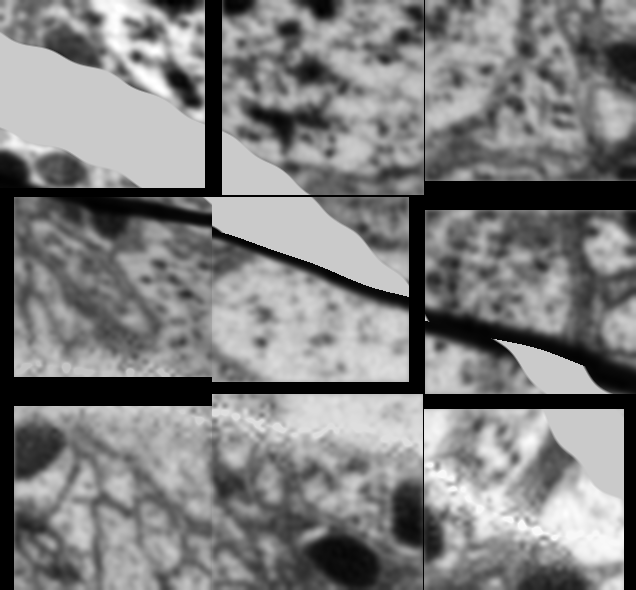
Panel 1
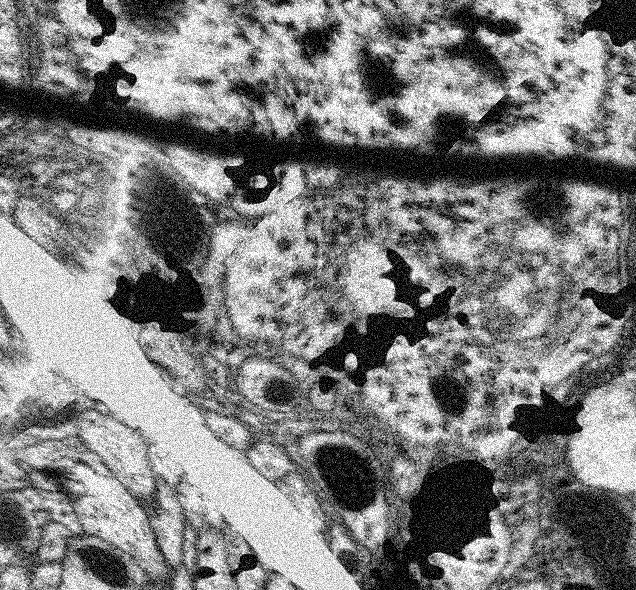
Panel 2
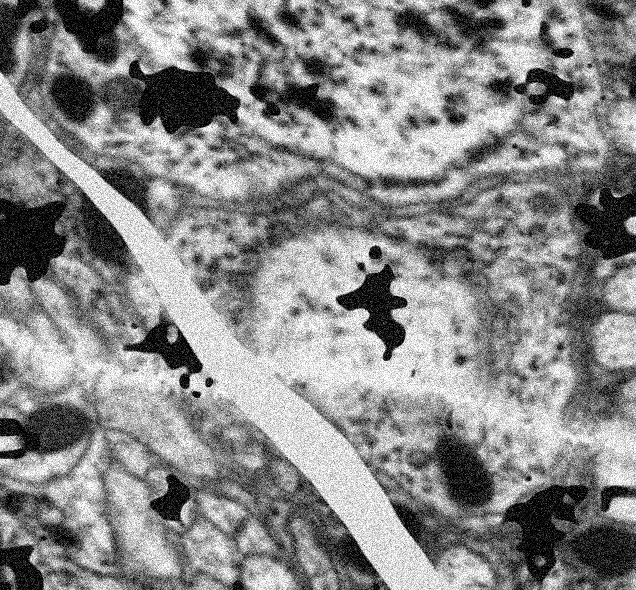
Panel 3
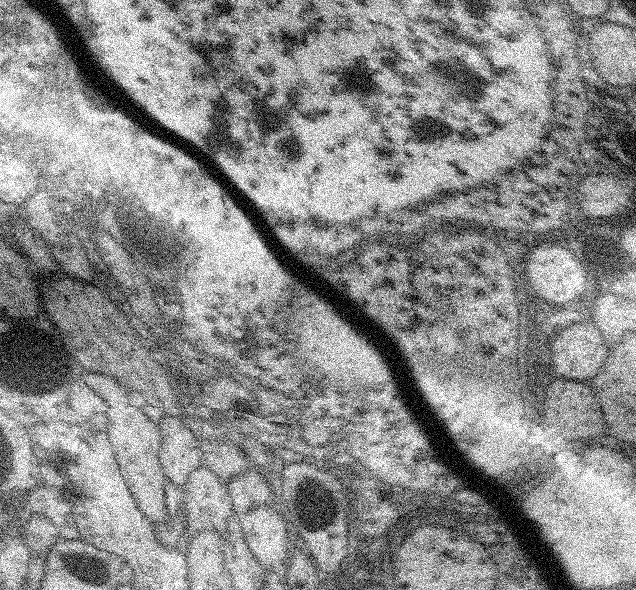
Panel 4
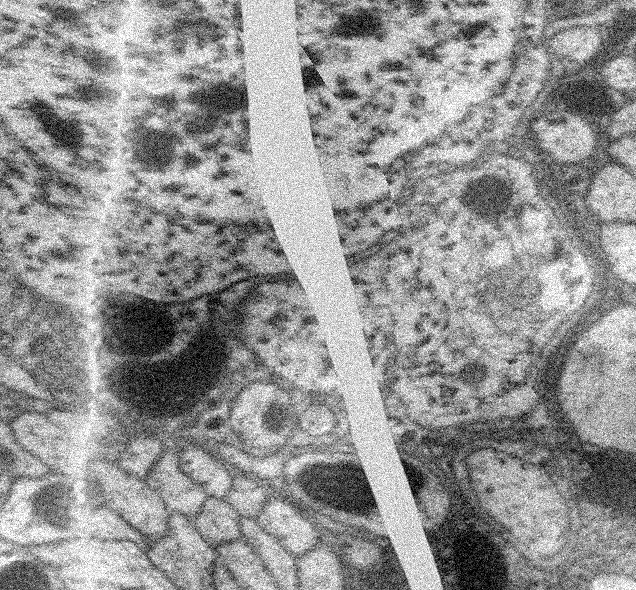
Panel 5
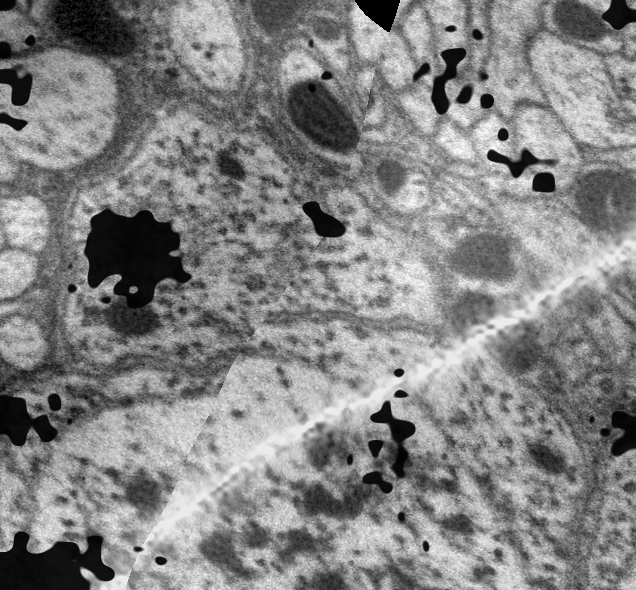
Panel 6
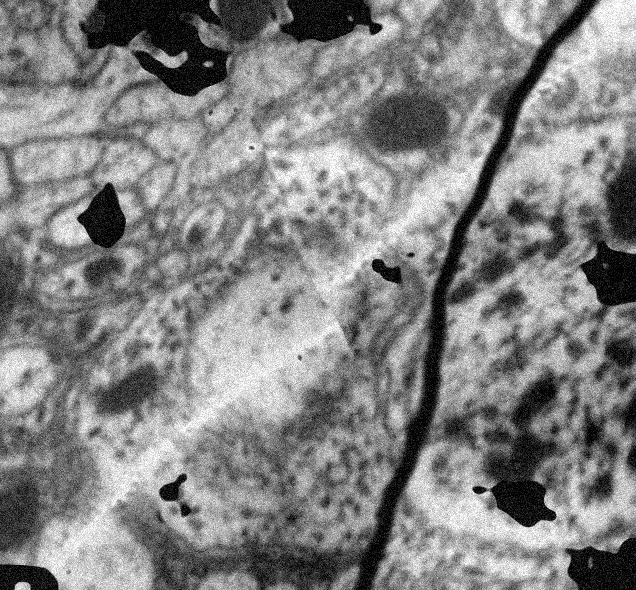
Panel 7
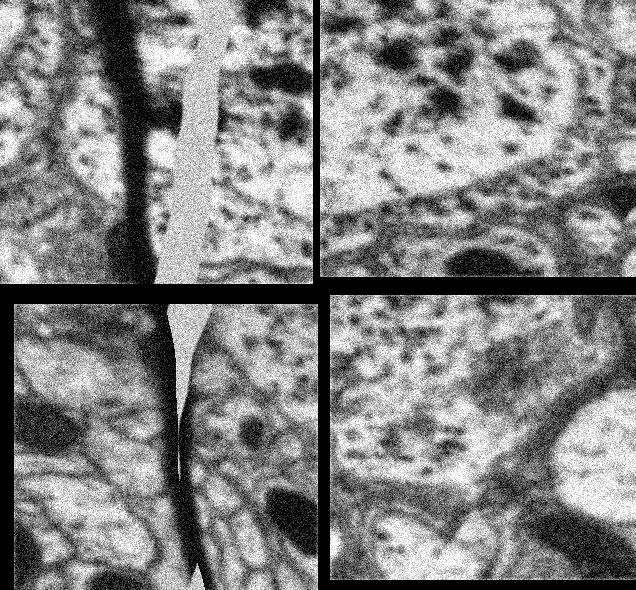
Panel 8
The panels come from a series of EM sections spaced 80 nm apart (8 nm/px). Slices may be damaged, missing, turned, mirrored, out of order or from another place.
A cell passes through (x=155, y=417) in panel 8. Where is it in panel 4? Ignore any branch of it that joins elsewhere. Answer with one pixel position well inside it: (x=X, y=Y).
(x=117, y=397)

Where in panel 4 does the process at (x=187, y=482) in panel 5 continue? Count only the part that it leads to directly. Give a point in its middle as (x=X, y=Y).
(x=180, y=454)

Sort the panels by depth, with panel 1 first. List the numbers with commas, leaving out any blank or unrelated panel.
1, 3, 7, 4, 2, 6, 8, 5

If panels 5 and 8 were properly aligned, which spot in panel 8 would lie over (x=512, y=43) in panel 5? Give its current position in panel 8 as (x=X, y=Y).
(x=564, y=134)

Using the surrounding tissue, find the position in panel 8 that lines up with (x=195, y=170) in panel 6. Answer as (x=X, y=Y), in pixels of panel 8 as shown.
(x=437, y=449)

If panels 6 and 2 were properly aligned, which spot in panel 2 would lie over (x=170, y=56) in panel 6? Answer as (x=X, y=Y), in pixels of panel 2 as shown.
(x=505, y=501)

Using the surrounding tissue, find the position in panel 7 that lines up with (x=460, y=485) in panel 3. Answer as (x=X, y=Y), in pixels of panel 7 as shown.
(x=103, y=391)

